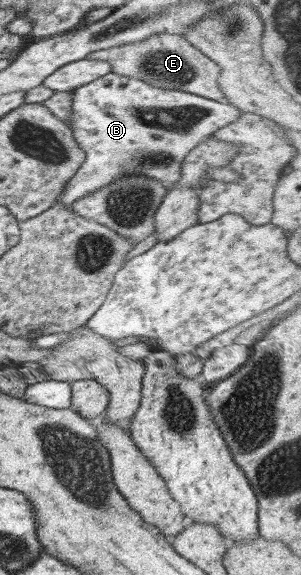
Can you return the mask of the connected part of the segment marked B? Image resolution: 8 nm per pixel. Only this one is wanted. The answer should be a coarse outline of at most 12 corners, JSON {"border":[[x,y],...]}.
{"border":[[113,73],[70,93],[66,207],[122,175],[167,187],[241,113]]}

